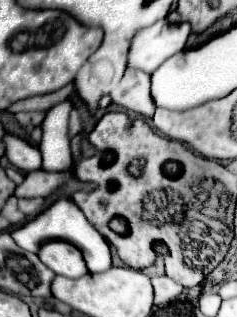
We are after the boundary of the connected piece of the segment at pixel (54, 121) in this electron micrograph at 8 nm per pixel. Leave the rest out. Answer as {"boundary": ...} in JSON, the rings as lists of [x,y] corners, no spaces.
{"boundary":[[[63,102],[51,108],[41,122],[43,138],[39,150],[43,154],[43,170],[67,170],[71,166],[69,146],[69,112],[73,106]]]}

